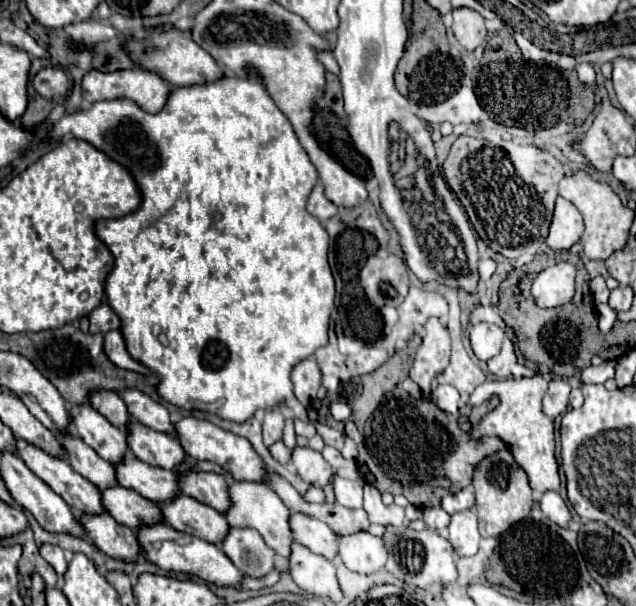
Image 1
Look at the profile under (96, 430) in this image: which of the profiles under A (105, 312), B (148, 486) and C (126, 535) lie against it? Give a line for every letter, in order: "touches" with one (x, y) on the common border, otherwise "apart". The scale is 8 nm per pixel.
A: apart
B: touches (122, 459)
C: apart

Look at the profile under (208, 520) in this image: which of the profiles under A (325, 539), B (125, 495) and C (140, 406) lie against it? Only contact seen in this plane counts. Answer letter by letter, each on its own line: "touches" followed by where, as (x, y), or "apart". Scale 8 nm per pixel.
A: apart
B: touches (160, 512)
C: apart

